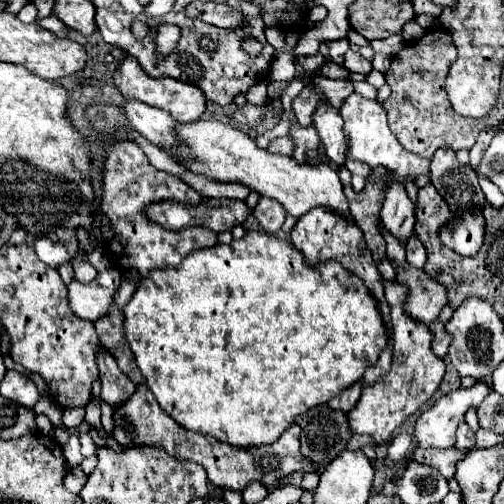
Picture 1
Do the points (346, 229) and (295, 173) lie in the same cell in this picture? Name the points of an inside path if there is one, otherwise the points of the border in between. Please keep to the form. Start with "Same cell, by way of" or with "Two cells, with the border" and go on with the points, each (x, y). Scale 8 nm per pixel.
Two cells, with the border (298, 218), (317, 207), (330, 207), (334, 212), (339, 212), (342, 216), (349, 217)

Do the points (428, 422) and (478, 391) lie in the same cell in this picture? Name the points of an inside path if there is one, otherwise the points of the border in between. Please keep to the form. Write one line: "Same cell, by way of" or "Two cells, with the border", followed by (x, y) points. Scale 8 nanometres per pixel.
Same cell, by way of (451, 408)

